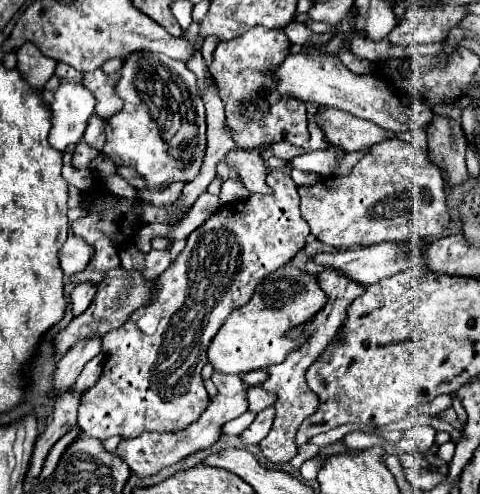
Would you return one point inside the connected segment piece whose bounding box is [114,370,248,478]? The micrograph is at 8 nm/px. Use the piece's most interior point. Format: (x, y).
(146, 455)

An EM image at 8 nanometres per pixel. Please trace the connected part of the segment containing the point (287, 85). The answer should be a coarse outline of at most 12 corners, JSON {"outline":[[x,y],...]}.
{"outline":[[322,50],[290,54],[268,102],[292,94],[396,134],[426,128],[384,80]]}

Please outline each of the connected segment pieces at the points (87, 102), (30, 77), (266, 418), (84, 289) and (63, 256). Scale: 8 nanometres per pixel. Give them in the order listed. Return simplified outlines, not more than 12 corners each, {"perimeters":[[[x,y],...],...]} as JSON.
{"perimeters":[[[62,82],[50,102],[50,146],[80,142],[96,100]],[[34,44],[18,50],[18,72],[34,90],[42,90],[56,62]],[[274,408],[256,414],[240,434],[244,444],[258,444],[270,432]],[[78,284],[74,288],[72,310],[76,316],[88,308],[96,284]],[[70,234],[60,248],[66,276],[82,272],[92,258],[92,246]]]}

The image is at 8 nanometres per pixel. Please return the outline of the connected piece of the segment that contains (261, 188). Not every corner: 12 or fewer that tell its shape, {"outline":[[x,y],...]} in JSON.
{"outline":[[232,150],[224,162],[248,192],[272,194],[256,150]]}

